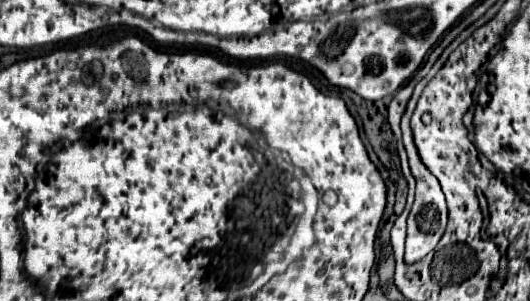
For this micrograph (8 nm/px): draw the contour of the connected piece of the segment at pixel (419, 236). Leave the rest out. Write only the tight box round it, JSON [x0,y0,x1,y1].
[401,115,447,265]

